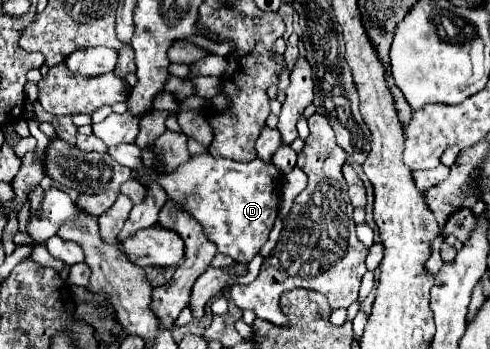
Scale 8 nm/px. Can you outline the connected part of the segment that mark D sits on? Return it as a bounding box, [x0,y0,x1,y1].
[108,144,282,264]

